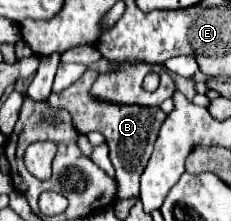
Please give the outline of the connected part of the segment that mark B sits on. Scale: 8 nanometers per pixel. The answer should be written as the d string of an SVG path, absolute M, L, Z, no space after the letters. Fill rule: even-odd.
M88 69L74 85L70 85L68 89L60 93L52 93L48 97L48 103L52 107L68 109L80 133L98 131L106 137L106 143L110 147L110 161L116 169L116 183L118 183L114 201L118 203L124 199L134 199L138 197L138 191L140 191L140 171L144 171L144 163L148 163L148 155L152 153L156 135L166 119L166 113L160 107L140 107L140 105L120 107L112 103L100 103L90 97L90 87L94 79L96 79L96 71Z

